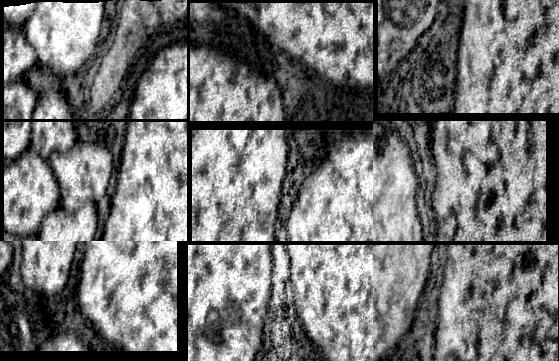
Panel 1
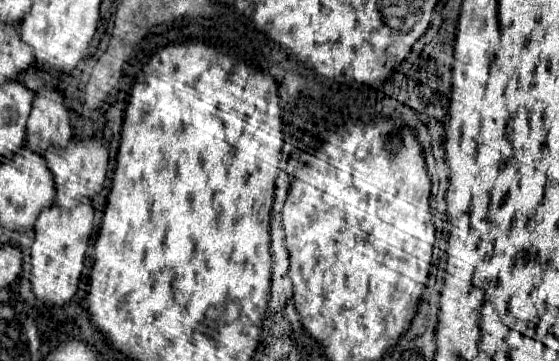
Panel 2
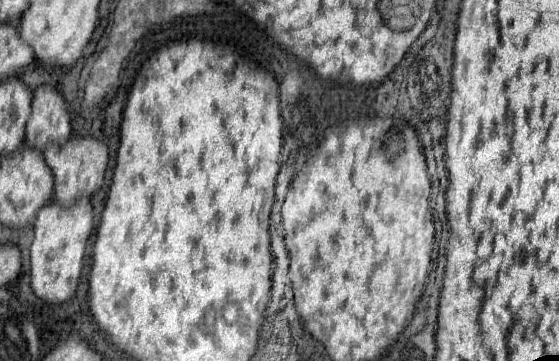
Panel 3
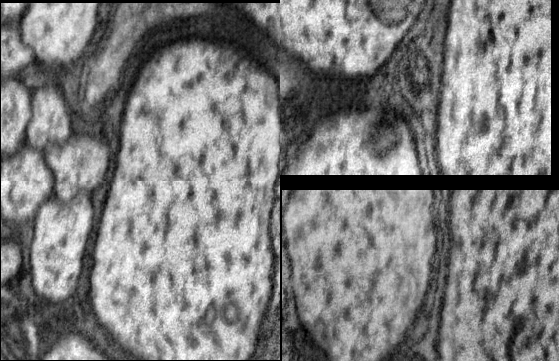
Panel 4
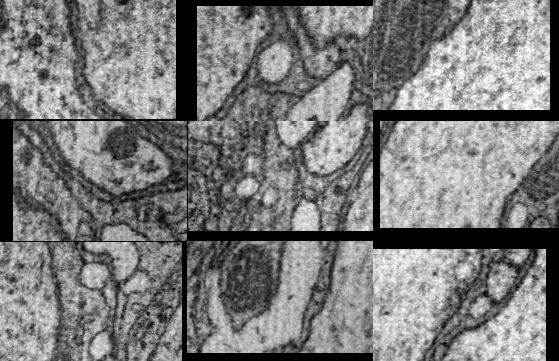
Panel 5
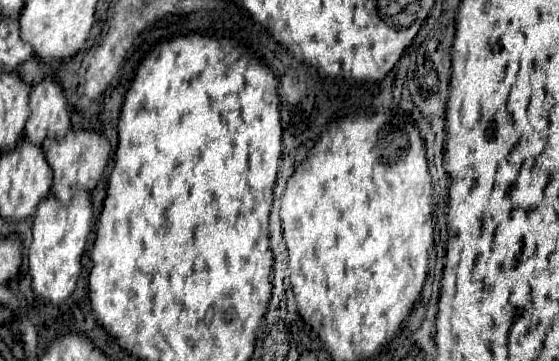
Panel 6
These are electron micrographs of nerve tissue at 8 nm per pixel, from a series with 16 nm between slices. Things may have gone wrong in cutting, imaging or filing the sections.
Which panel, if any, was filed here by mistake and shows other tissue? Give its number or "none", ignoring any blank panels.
5

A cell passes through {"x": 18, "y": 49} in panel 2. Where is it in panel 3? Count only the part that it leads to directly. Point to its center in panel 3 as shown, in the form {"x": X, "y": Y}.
{"x": 2, "y": 56}

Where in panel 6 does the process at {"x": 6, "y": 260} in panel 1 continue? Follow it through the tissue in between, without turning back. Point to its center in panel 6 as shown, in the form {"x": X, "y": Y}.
{"x": 4, "y": 262}

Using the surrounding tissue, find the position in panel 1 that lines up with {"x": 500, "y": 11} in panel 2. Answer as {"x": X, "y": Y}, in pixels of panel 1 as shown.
{"x": 505, "y": 3}

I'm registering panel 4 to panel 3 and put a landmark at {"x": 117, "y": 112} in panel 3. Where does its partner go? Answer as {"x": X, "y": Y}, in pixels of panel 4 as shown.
{"x": 118, "y": 115}

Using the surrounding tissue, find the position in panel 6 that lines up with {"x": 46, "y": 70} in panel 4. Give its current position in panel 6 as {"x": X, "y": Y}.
{"x": 45, "y": 67}

